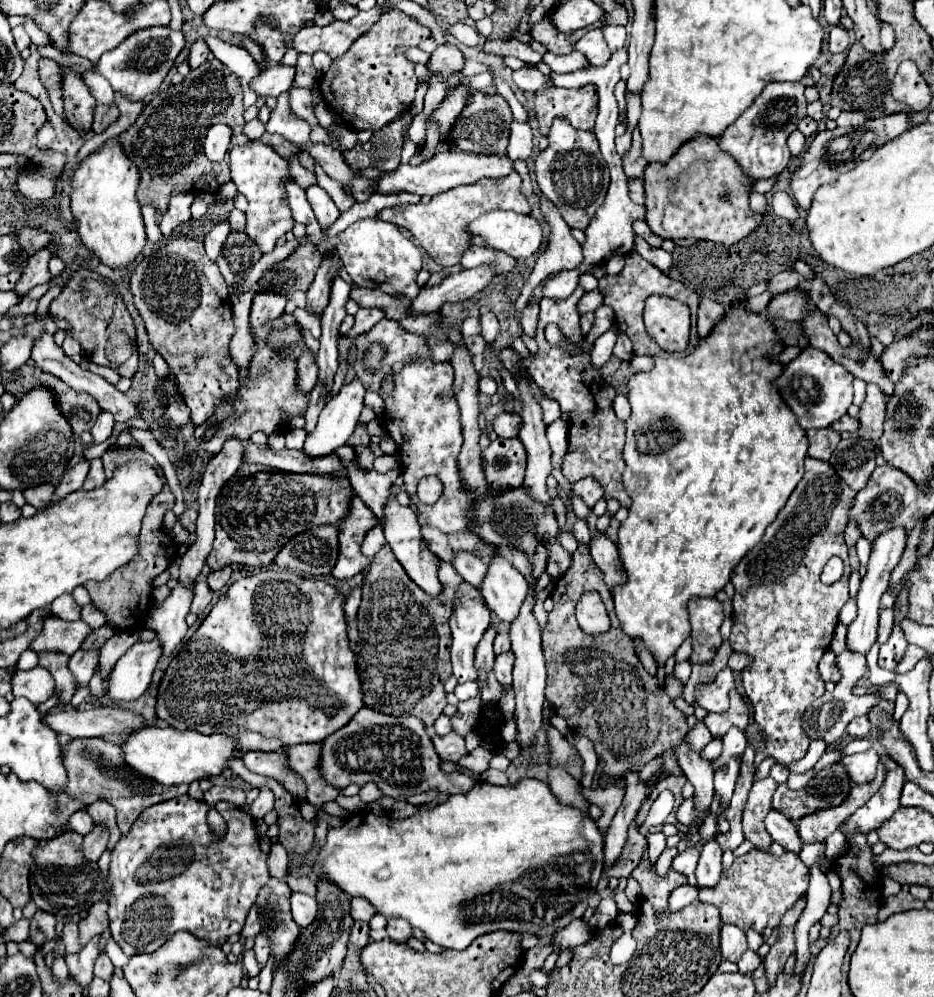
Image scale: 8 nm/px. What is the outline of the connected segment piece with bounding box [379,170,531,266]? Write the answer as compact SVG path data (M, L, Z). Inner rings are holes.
M513 170L509 176L503 176L503 178L479 180L475 184L457 186L447 192L435 194L429 204L419 202L419 204L401 204L395 208L387 208L379 212L379 218L409 230L437 264L455 266L461 260L461 254L471 246L469 236L465 236L465 224L469 224L469 220L475 220L485 212L499 210L499 208L513 210L519 214L531 212L525 196L519 192L519 186L521 186L521 176Z

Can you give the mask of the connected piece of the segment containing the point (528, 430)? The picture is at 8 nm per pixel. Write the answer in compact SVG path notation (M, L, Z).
M519 384L521 400L523 400L523 426L519 430L519 440L525 444L527 450L527 472L523 484L531 488L533 498L541 502L551 502L547 494L545 478L551 474L551 448L545 436L545 424L541 420L541 408L531 396L527 384Z

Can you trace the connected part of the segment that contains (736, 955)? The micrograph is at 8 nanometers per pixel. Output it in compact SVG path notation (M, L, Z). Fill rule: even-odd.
M723 924L721 926L721 954L723 960L729 962L739 962L741 954L747 950L747 936L733 924Z

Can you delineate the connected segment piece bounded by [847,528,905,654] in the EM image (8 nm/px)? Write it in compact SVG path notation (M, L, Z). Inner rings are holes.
M893 528L881 536L877 536L873 548L871 548L871 558L869 558L869 566L867 566L867 574L861 580L861 588L857 592L857 618L849 624L849 632L847 632L847 650L851 652L859 652L859 654L867 654L869 648L873 646L875 638L877 638L877 620L879 620L879 598L881 594L887 590L889 584L889 576L893 572L893 568L897 566L901 552L905 548L905 532L901 532L901 528Z

